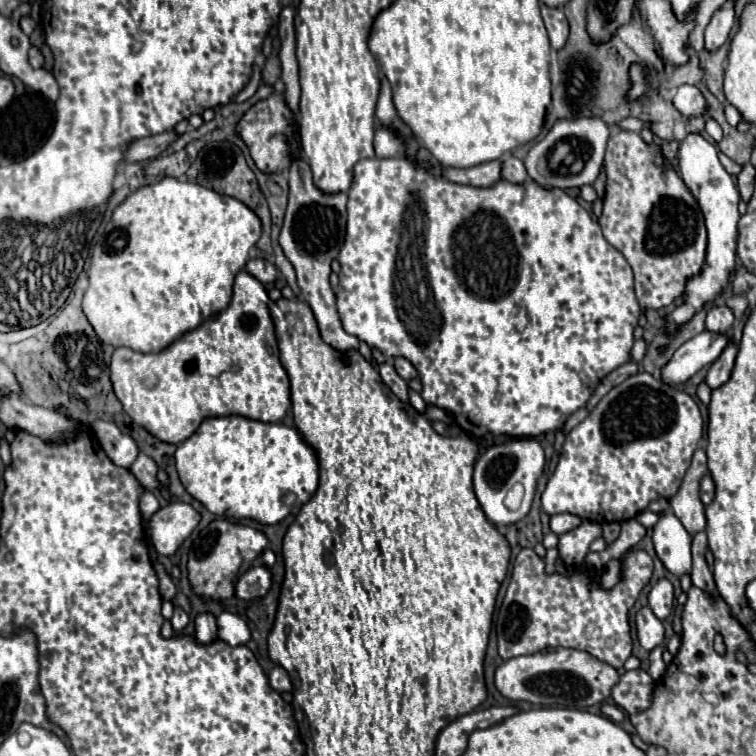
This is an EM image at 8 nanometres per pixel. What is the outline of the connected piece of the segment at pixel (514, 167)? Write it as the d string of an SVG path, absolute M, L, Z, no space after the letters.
M511 156L509 160L503 160L501 164L501 178L513 184L523 184L527 180L527 170L519 158Z

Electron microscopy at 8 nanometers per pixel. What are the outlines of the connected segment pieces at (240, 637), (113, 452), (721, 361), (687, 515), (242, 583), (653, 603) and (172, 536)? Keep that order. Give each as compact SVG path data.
M221 612L217 616L217 626L219 626L219 640L223 640L231 646L241 646L251 638L249 626L237 614Z
M105 420L93 422L91 428L95 436L99 436L99 442L103 444L103 450L113 460L113 464L129 468L135 462L139 450L129 434L121 432L113 422L105 422Z
M731 338L729 344L725 346L725 350L721 352L721 356L709 366L709 372L707 372L705 382L711 388L719 388L721 384L725 384L729 380L731 370L733 370L733 364L735 364L735 354L737 354L737 344Z
M698 449L693 455L693 462L685 472L681 488L669 500L673 514L681 520L685 530L695 536L705 530L705 506L699 500L699 480L707 474L707 456L704 450Z
M255 564L243 576L239 576L235 586L237 586L237 598L241 598L241 600L265 596L271 586L271 572L269 572L269 568Z
M659 580L649 592L649 608L659 620L665 620L673 608L673 584L669 580Z
M173 502L157 510L147 520L147 534L155 550L163 556L171 556L183 544L183 540L199 524L199 512L185 502Z

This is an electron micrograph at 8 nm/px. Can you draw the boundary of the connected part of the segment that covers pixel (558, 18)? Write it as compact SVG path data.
M541 4L541 16L543 16L545 28L547 28L547 32L549 32L551 48L553 48L553 50L563 48L563 44L567 42L567 32L569 32L569 24L567 24L567 18L565 18L563 10Z

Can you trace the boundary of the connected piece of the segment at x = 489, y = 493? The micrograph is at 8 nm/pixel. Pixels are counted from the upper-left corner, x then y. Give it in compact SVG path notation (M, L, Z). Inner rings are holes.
M509 438L507 442L493 444L475 460L473 490L475 490L475 496L477 496L485 516L497 528L505 528L507 524L519 522L521 518L527 516L531 502L533 502L533 496L535 496L535 486L537 486L539 476L543 474L543 468L545 468L545 452L543 452L543 446L535 438ZM517 482L525 486L523 502L517 510L507 510L503 504L503 498L505 498L507 490Z

